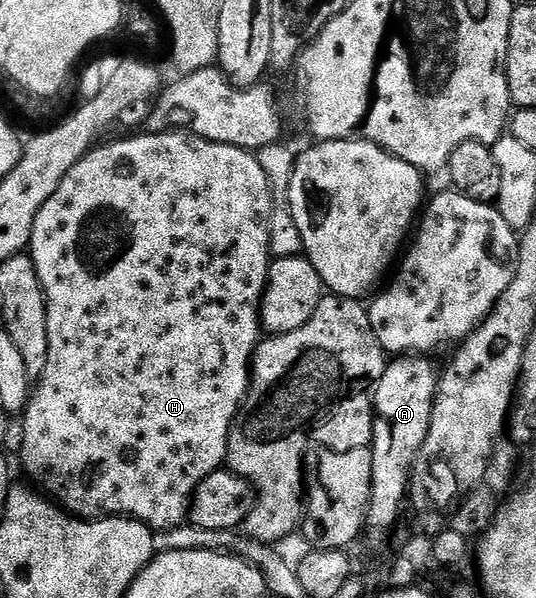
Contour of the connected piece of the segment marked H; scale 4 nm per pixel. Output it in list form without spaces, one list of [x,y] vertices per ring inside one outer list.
[[[141,132],[135,138],[122,138],[119,142],[110,142],[107,146],[103,144],[95,145],[89,154],[77,162],[66,173],[60,188],[40,208],[36,216],[36,224],[32,228],[28,253],[34,262],[34,267],[38,273],[38,279],[42,285],[42,291],[46,297],[46,324],[48,326],[48,364],[44,364],[42,377],[37,379],[30,395],[30,401],[26,404],[26,409],[21,415],[22,421],[22,466],[26,469],[26,474],[31,478],[29,481],[43,495],[49,496],[61,509],[77,516],[83,520],[97,520],[107,516],[125,516],[135,518],[137,522],[143,522],[151,530],[167,530],[173,526],[183,525],[187,521],[190,513],[190,499],[194,496],[194,490],[212,472],[223,469],[226,461],[226,449],[228,448],[228,432],[230,425],[234,423],[234,418],[238,410],[242,407],[242,401],[246,395],[246,389],[250,386],[250,364],[254,356],[254,349],[260,341],[260,319],[258,308],[262,304],[262,293],[266,291],[266,279],[270,276],[270,263],[272,255],[270,252],[270,213],[274,207],[274,197],[268,184],[268,176],[264,176],[264,168],[260,168],[257,153],[249,150],[241,150],[228,144],[216,144],[203,138],[196,137],[195,134],[185,132],[167,132],[164,134],[151,134]]]

